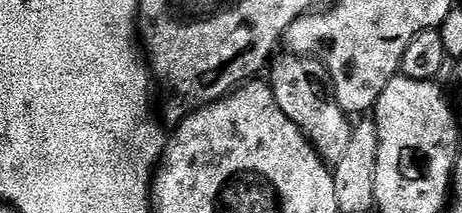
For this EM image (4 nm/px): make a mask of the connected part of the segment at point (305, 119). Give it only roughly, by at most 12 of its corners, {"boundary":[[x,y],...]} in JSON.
{"boundary":[[324,63],[274,67],[275,101],[321,162],[335,164],[354,124]]}

